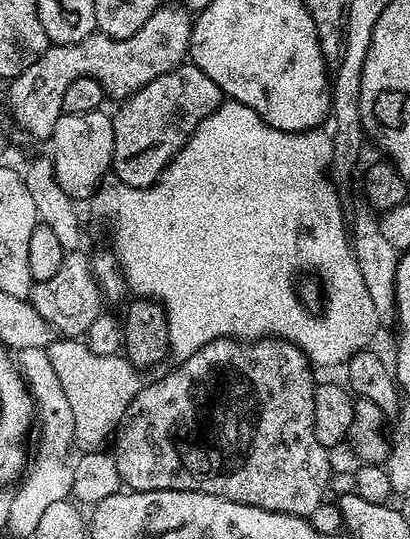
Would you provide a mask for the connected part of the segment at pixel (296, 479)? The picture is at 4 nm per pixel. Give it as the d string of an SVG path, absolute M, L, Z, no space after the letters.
M235 337L231 339L215 339L198 353L194 353L189 359L181 359L171 368L176 374L176 381L192 381L190 375L198 377L222 377L224 387L230 387L230 395L238 397L240 403L240 441L250 441L252 439L252 449L246 455L248 461L240 461L240 469L226 469L216 473L216 469L208 471L180 471L174 469L172 461L156 461L154 453L146 451L148 447L140 445L140 435L136 429L136 415L144 415L144 397L134 397L130 401L129 408L126 409L124 419L114 434L114 456L120 474L121 484L125 488L134 491L201 491L207 495L217 495L223 499L229 499L242 505L250 505L258 509L267 511L277 511L287 515L299 515L301 517L310 517L314 509L318 509L320 503L325 502L328 491L328 482L332 479L332 463L328 460L330 455L329 448L324 447L318 441L318 433L314 429L314 393L318 386L318 379L312 376L314 372L313 364L309 363L308 356L298 345L294 345L285 339L275 337L265 337L248 342Z

